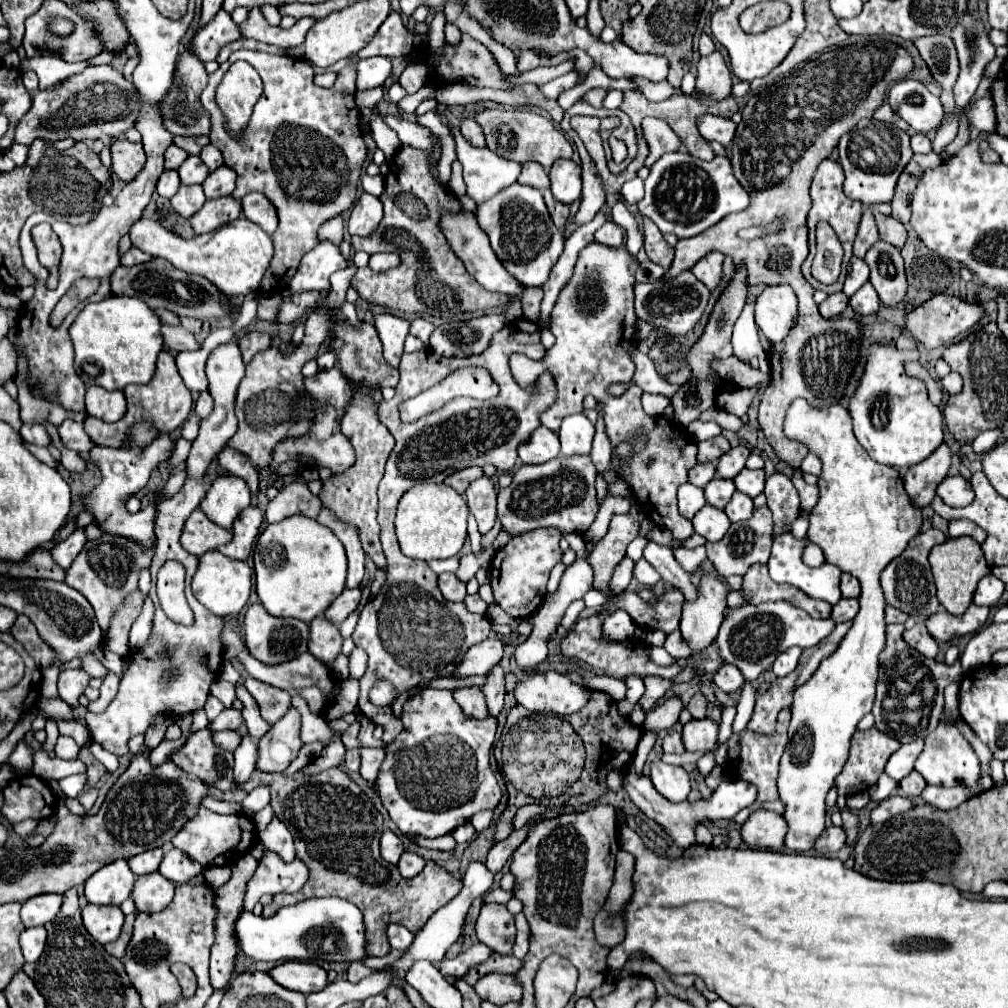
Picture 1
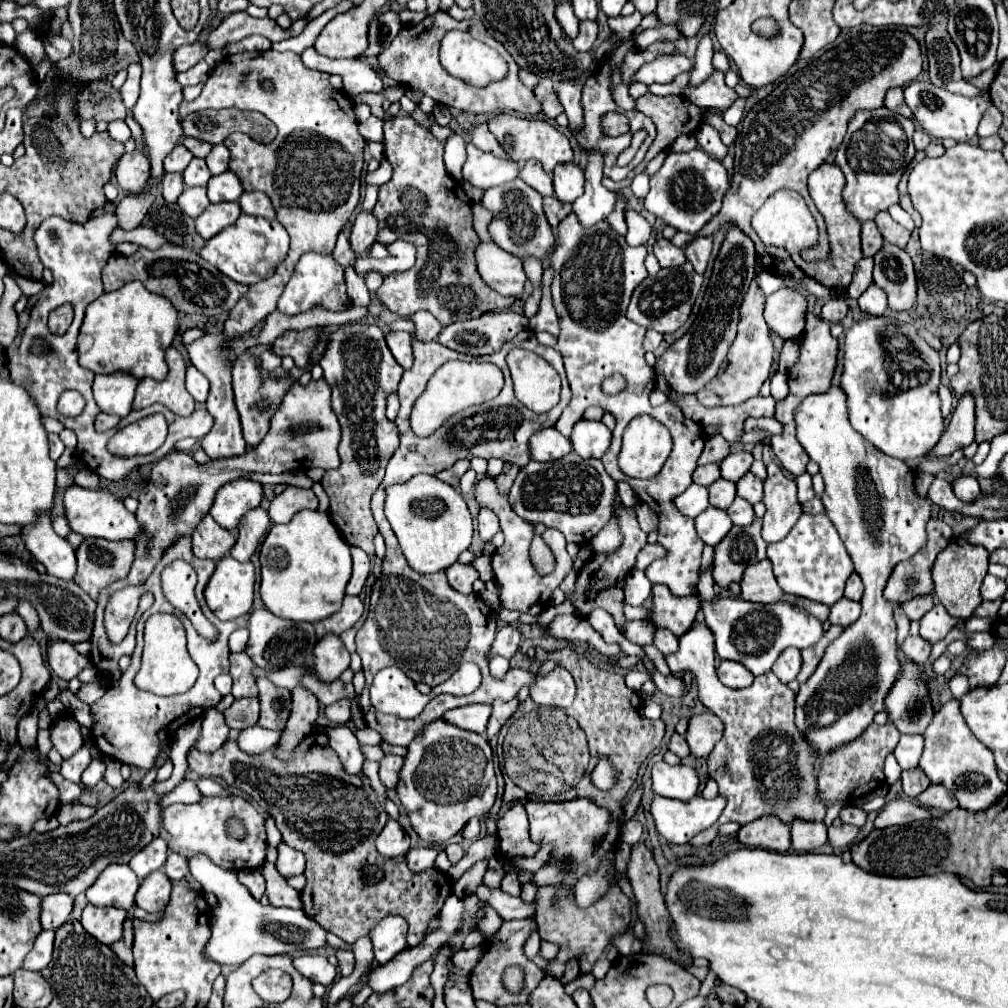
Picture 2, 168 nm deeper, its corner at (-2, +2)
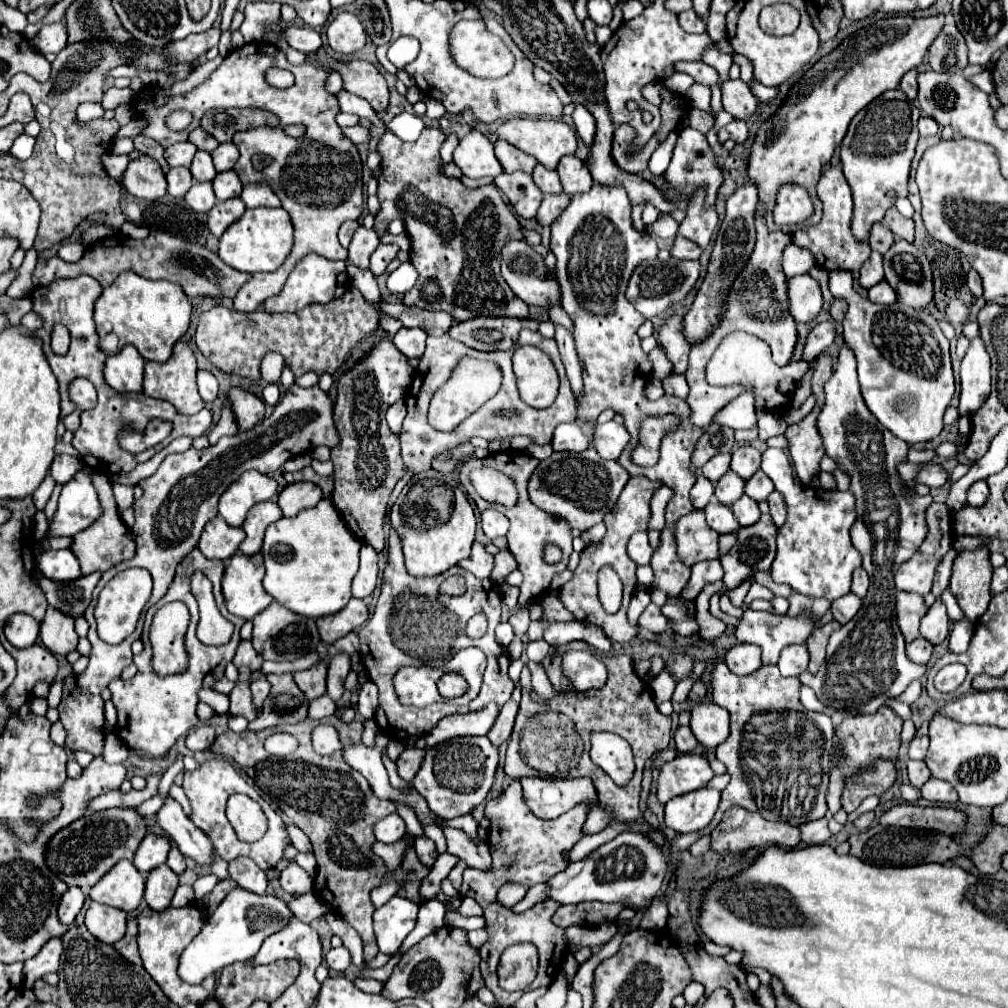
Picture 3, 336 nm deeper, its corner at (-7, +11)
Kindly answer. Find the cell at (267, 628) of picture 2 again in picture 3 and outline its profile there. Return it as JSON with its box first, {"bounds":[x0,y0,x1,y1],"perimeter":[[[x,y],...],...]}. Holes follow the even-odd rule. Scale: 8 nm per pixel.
{"bounds":[253,601,319,661],"perimeter":[[[273,601],[265,611],[261,611],[261,615],[257,615],[257,619],[253,619],[253,647],[257,649],[257,653],[261,653],[263,659],[293,661],[297,657],[307,655],[309,651],[315,651],[317,643],[319,635],[315,621],[285,609],[277,601]]]}

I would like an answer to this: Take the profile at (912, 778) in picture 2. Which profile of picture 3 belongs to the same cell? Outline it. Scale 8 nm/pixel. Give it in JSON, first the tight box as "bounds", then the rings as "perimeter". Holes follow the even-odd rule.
{"bounds":[907,761,931,789],"perimeter":[[[909,761],[907,773],[909,773],[909,781],[915,789],[921,789],[923,783],[927,783],[931,779],[931,773],[929,773],[925,761]]]}

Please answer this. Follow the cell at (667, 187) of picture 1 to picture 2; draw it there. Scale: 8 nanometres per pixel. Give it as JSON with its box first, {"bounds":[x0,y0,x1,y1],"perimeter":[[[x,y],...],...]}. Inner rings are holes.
{"bounds":[644,148,730,234],"perimeter":[[[702,148],[690,152],[668,152],[662,168],[650,178],[650,192],[644,198],[644,208],[678,232],[696,234],[722,208],[722,200],[730,190],[730,178],[720,160],[710,158]]]}

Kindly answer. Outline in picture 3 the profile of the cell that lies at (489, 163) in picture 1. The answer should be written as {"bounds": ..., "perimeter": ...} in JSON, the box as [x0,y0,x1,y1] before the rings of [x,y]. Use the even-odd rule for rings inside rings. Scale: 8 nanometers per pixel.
{"bounds":[453,129,501,179],"perimeter":[[[477,129],[469,131],[457,145],[453,153],[453,163],[463,175],[471,179],[497,177],[501,173],[501,163],[493,153],[491,141]]]}

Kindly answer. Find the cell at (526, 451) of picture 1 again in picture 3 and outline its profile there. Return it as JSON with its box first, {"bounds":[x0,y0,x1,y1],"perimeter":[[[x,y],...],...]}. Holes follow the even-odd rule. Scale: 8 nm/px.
{"bounds":[551,423,589,451],"perimeter":[[[561,423],[551,445],[553,451],[585,451],[589,447],[589,437],[577,423]]]}

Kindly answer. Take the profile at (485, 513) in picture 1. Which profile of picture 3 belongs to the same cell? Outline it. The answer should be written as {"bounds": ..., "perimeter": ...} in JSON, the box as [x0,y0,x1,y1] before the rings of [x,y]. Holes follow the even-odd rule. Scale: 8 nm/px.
{"bounds":[481,509,509,539],"perimeter":[[[485,509],[481,513],[481,527],[489,539],[505,537],[509,531],[509,519],[497,509]]]}

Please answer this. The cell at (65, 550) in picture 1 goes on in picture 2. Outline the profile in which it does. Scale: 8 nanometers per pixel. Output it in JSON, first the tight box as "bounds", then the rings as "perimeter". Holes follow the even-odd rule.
{"bounds":[22,520,76,580],"perimeter":[[[42,520],[36,528],[24,528],[22,540],[30,554],[46,566],[46,572],[62,580],[72,580],[76,572],[74,548],[66,538],[60,538],[52,530],[50,520]]]}

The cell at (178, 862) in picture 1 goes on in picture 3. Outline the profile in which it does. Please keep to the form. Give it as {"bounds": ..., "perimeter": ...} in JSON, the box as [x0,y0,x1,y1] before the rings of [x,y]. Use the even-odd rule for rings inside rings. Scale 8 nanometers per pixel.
{"bounds":[167,849,185,875],"perimeter":[[[171,849],[171,851],[169,851],[167,865],[169,865],[177,875],[181,875],[181,873],[185,871],[185,857],[181,855],[181,851],[179,851],[179,849]]]}

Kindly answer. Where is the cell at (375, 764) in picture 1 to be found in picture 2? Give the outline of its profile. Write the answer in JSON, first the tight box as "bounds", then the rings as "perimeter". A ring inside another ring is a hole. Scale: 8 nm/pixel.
{"bounds":[380,754,402,790],"perimeter":[[[386,754],[380,762],[380,780],[382,784],[388,788],[388,790],[394,790],[396,786],[396,780],[398,780],[398,770],[400,770],[400,764],[402,764],[402,756],[392,756],[392,754]]]}

